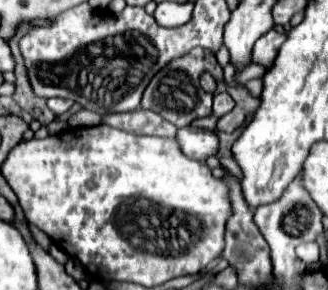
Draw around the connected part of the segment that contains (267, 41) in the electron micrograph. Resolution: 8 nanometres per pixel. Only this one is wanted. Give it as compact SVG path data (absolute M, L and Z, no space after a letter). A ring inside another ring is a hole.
M269 30L265 36L261 36L257 42L255 42L255 48L253 48L253 56L251 56L251 62L253 64L261 64L265 68L269 68L281 48L281 44L287 40L287 34L279 34L275 30Z

